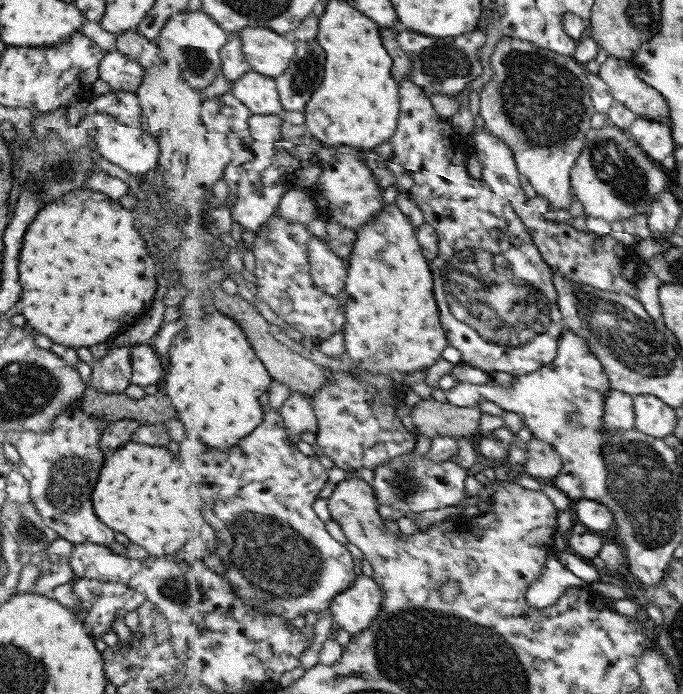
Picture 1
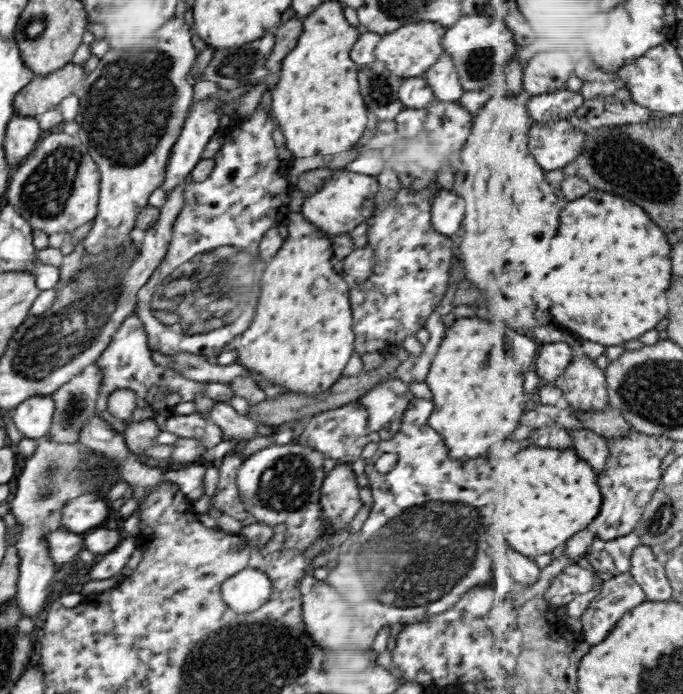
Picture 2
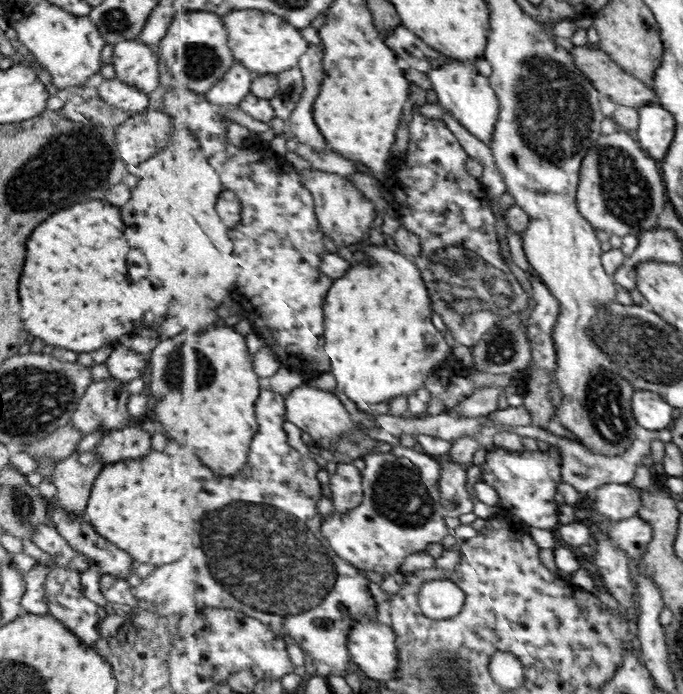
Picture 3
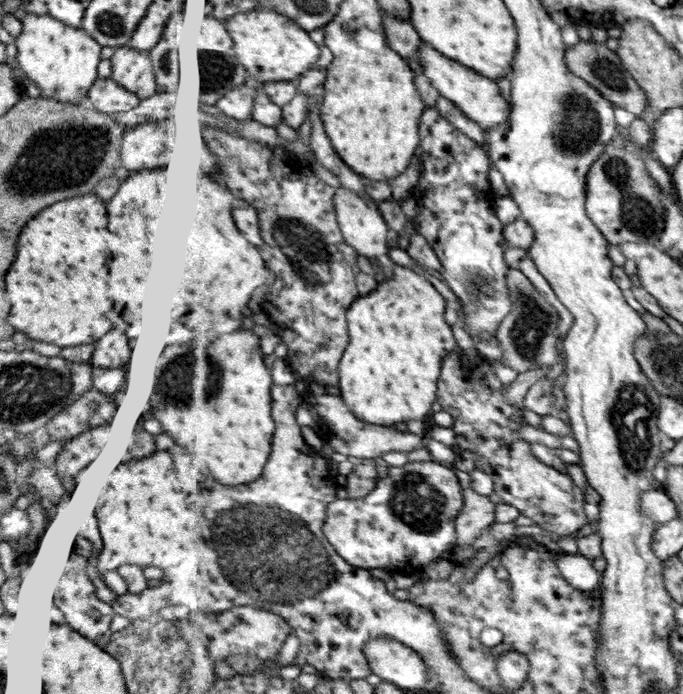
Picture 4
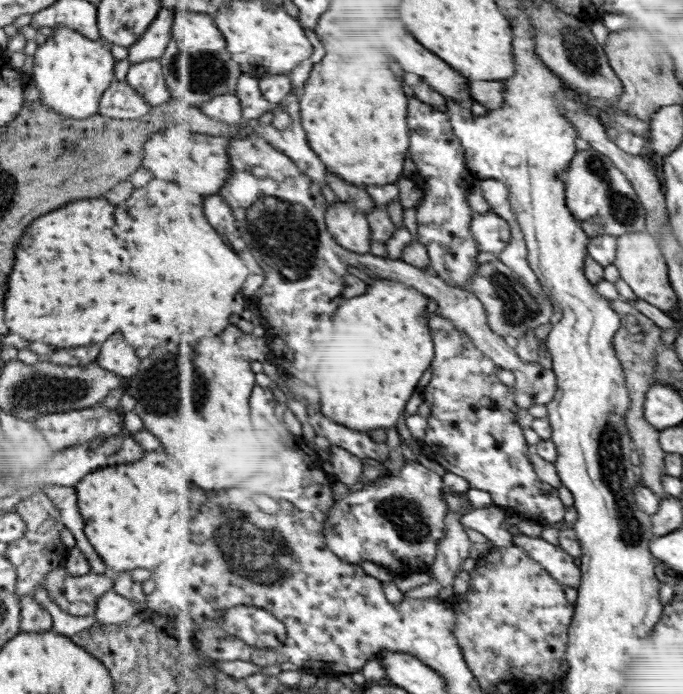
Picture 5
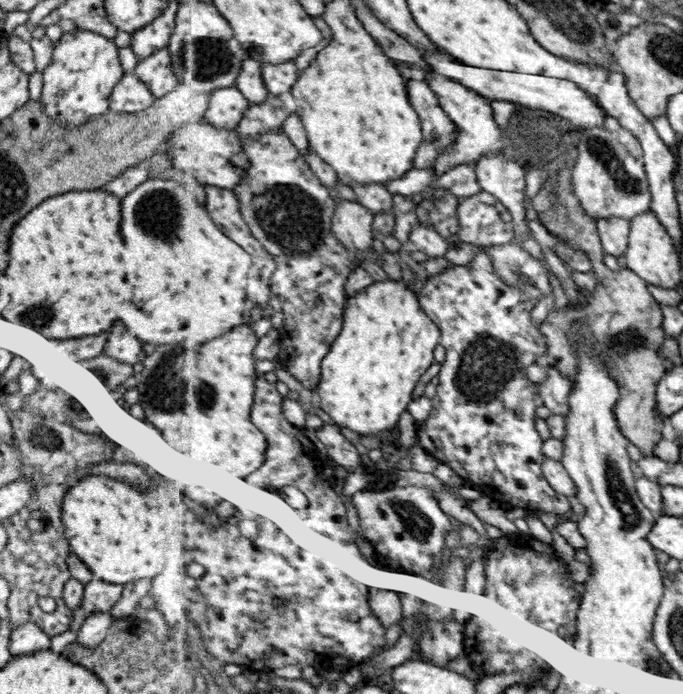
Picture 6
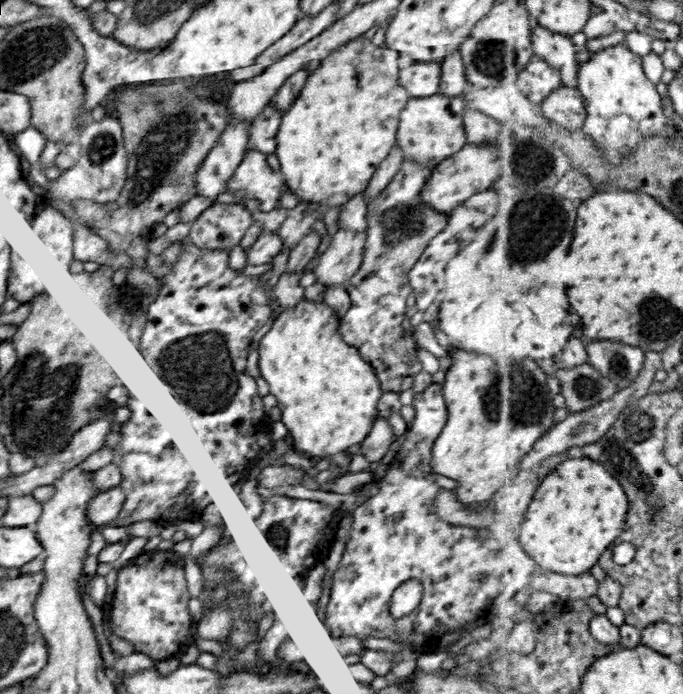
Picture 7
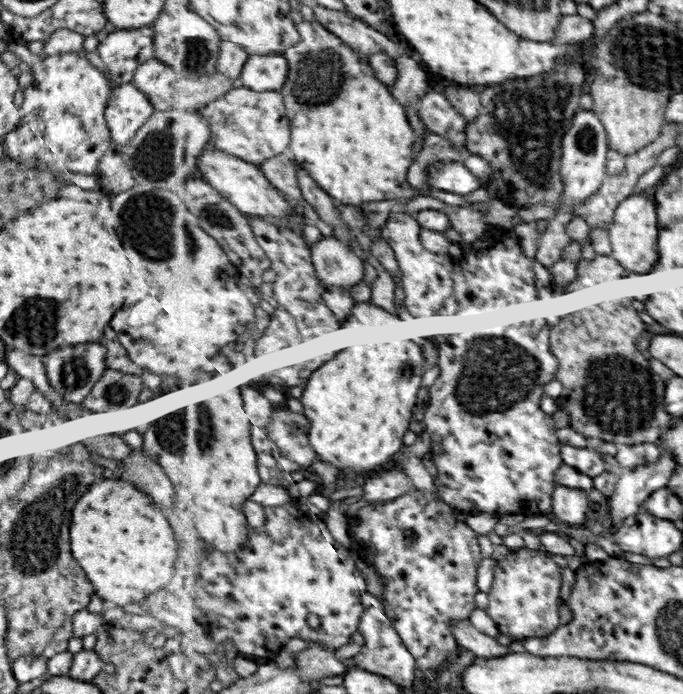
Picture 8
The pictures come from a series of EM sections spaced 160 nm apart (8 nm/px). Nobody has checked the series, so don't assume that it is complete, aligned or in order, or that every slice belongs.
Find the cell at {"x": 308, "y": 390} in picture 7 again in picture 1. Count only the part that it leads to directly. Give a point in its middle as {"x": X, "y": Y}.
{"x": 394, "y": 327}

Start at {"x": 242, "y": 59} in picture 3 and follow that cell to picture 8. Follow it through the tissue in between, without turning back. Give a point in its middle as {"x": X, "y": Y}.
{"x": 248, "y": 8}

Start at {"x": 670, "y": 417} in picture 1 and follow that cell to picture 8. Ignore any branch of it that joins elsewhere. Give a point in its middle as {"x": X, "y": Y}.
{"x": 682, "y": 394}

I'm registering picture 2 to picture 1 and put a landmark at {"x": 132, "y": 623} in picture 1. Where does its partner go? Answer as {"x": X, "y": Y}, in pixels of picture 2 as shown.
{"x": 560, "y": 621}

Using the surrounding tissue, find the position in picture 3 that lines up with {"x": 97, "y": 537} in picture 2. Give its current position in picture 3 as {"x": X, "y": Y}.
{"x": 581, "y": 532}

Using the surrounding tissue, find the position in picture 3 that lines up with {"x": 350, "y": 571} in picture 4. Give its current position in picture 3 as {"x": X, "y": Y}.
{"x": 345, "y": 573}

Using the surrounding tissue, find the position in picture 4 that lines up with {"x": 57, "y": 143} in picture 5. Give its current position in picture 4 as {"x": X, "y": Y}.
{"x": 47, "y": 140}

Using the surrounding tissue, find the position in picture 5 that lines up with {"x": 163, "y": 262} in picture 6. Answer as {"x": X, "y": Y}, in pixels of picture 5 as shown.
{"x": 157, "y": 272}

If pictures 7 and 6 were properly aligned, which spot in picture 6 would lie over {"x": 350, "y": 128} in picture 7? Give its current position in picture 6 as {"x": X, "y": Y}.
{"x": 347, "y": 124}

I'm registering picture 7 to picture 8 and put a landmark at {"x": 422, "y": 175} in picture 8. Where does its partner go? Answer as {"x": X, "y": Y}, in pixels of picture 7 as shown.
{"x": 264, "y": 182}

